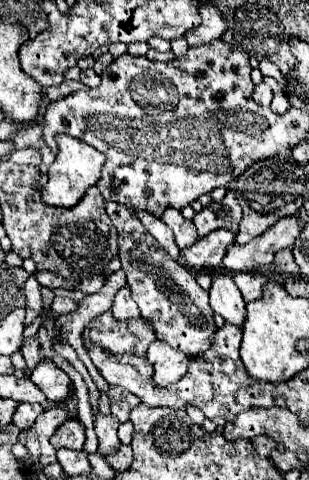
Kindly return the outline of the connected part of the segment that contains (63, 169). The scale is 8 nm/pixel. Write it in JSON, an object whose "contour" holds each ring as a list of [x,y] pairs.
{"contour":[[[59,134],[57,144],[59,144],[59,156],[49,166],[49,182],[43,188],[43,202],[49,206],[71,208],[85,196],[87,188],[95,186],[101,180],[101,172],[103,172],[107,158],[99,150],[95,150],[89,144],[75,140],[67,134]]]}

